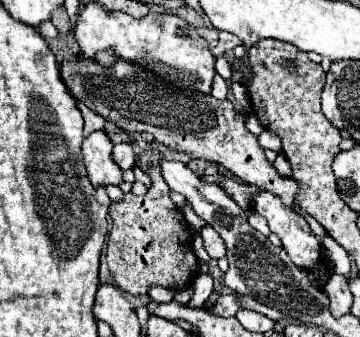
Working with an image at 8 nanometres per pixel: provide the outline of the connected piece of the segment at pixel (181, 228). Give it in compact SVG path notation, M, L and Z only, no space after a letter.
M154 149L142 151L138 165L152 179L152 187L142 197L134 195L132 191L124 193L122 201L112 201L110 205L114 227L108 237L108 269L114 277L116 287L122 293L134 297L144 297L152 285L160 285L172 291L184 291L200 273L200 263L192 249L194 237L190 233L190 227L180 209L170 199L170 189L160 175L162 161L162 153Z

